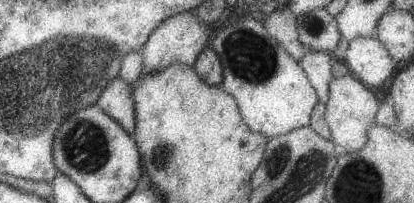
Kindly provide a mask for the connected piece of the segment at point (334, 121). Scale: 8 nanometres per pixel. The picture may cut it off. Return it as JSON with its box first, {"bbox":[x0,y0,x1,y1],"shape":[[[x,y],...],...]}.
{"bbox":[323,74,378,153],"shape":[[[351,74],[335,77],[329,81],[328,97],[325,103],[323,118],[330,132],[330,141],[344,149],[344,153],[352,153],[360,149],[367,140],[366,130],[374,123],[378,111],[378,100],[374,90],[365,86]]]}

